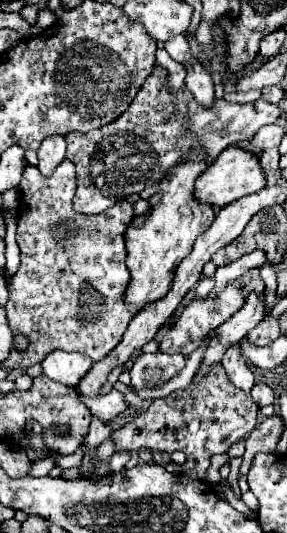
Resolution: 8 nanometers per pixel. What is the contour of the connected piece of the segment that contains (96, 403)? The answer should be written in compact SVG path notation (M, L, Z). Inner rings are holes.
M112 390L110 394L106 396L98 396L98 398L84 398L82 400L90 412L94 416L98 416L102 422L112 422L116 416L120 416L126 408L128 408L128 402L126 398L118 392L118 390Z

